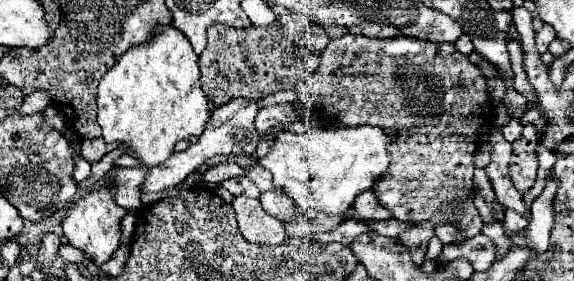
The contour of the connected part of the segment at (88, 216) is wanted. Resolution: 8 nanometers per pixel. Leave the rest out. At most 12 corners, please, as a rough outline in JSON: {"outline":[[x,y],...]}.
{"outline":[[113,183],[81,191],[67,207],[69,245],[103,265],[119,247]]}

